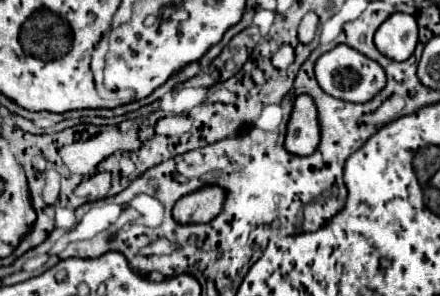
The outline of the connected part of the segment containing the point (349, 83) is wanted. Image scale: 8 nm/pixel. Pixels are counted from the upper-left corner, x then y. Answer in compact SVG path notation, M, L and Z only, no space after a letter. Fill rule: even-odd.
M337 45L331 51L323 53L315 63L315 77L325 93L349 103L371 101L387 83L387 75L379 63L367 59L365 55L347 45Z

